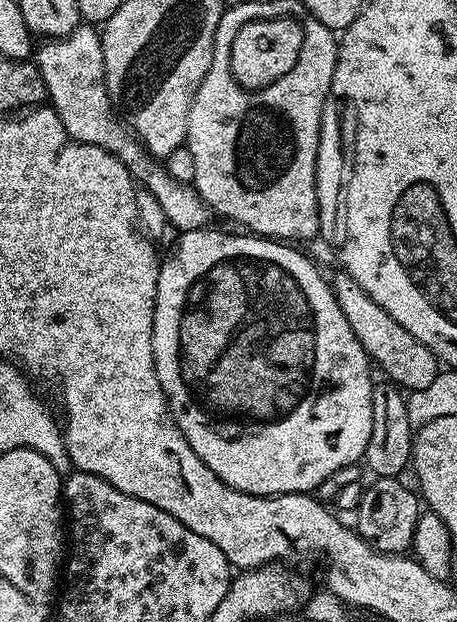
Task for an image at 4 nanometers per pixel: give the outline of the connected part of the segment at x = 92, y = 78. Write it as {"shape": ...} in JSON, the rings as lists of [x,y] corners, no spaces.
{"shape":[[[83,22],[74,32],[60,40],[46,39],[42,44],[45,45],[36,49],[35,63],[45,83],[48,103],[59,122],[63,122],[63,130],[69,135],[69,139],[77,140],[81,144],[99,146],[110,152],[119,162],[123,162],[134,181],[155,194],[163,214],[167,214],[170,229],[177,228],[178,233],[183,233],[210,227],[209,207],[207,202],[203,202],[197,189],[192,184],[184,184],[171,178],[164,163],[150,156],[145,145],[130,131],[126,121],[119,115],[105,85],[100,31],[94,25]]]}

